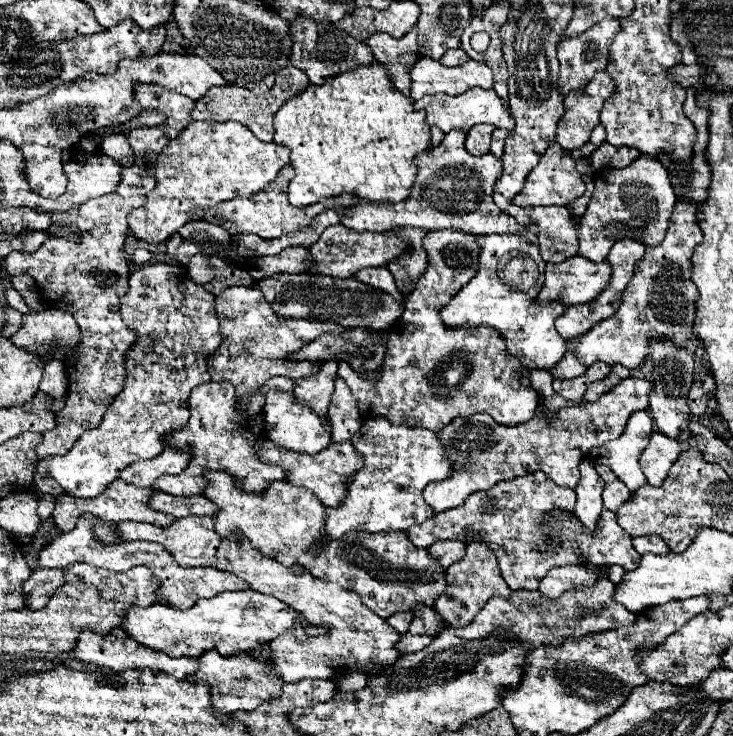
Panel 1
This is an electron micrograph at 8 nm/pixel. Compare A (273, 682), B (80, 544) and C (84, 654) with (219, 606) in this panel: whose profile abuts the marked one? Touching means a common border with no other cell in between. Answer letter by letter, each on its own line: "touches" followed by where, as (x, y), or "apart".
A: touches (205, 652)
B: touches (200, 599)
C: touches (161, 651)

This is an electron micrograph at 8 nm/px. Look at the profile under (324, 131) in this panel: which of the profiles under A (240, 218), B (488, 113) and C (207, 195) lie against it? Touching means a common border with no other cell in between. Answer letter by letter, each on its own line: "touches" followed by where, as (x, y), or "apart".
A: touches (314, 203)
B: touches (424, 112)
C: touches (286, 146)

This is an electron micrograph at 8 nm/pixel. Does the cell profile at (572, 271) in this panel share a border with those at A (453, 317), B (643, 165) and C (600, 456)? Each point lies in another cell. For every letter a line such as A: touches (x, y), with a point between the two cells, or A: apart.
A: touches (541, 290)
B: touches (589, 259)
C: apart

